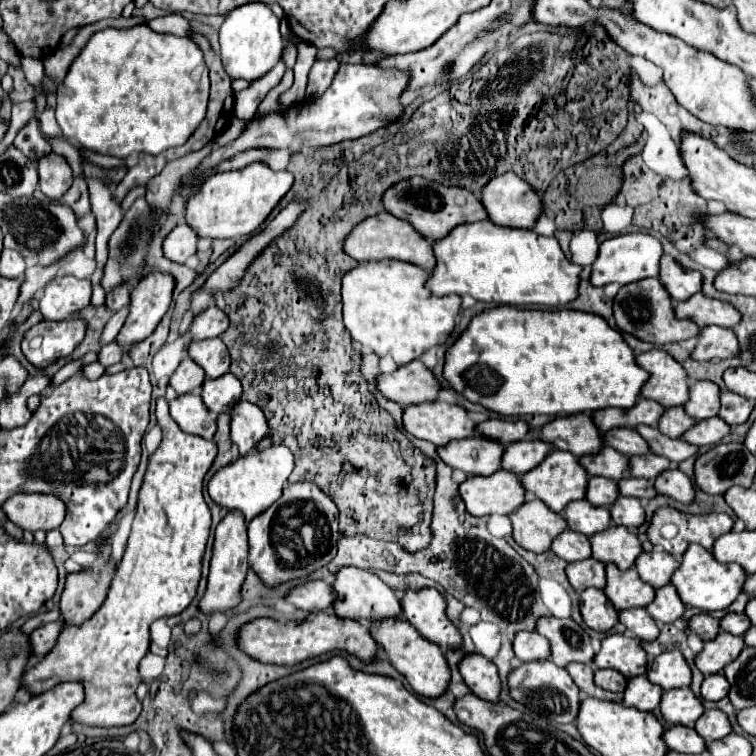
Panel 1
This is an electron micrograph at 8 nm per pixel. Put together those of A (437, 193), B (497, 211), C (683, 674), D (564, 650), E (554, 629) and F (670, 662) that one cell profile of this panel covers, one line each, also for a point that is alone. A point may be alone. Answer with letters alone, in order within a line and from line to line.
A
B
C F
D E

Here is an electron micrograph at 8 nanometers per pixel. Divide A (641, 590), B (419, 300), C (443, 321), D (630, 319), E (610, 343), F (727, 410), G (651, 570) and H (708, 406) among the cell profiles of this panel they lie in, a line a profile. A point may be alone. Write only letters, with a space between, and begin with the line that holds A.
A
B C
D
E
F
G
H

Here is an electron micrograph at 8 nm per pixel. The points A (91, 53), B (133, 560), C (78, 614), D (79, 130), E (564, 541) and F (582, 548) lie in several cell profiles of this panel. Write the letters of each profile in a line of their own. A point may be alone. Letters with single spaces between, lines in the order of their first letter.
A D
B
C
E F

